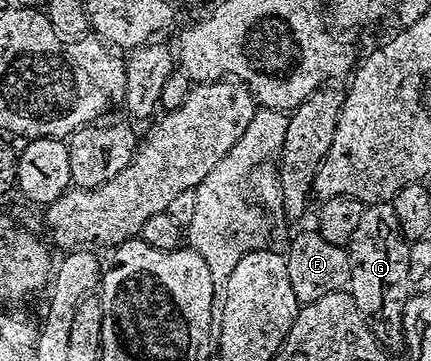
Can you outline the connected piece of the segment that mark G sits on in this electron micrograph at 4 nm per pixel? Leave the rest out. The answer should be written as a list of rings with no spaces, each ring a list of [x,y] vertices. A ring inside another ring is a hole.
[[[375,202],[366,205],[363,217],[359,219],[359,228],[347,244],[349,251],[349,285],[348,293],[352,294],[359,312],[365,317],[365,323],[382,344],[390,344],[399,338],[399,327],[403,323],[403,312],[411,296],[411,279],[409,277],[409,242],[399,226],[399,216],[389,202]]]

